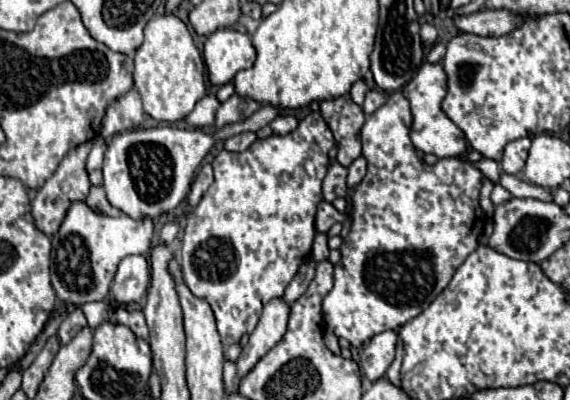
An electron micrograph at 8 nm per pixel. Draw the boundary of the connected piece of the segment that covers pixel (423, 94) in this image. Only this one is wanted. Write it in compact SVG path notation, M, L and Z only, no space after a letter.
M428 64L418 70L418 74L402 88L402 94L410 102L412 110L412 128L410 128L410 140L416 150L424 154L434 154L438 158L450 158L450 156L462 156L466 152L466 138L462 138L462 130L442 114L442 98L446 96L446 74L442 74L440 64Z

